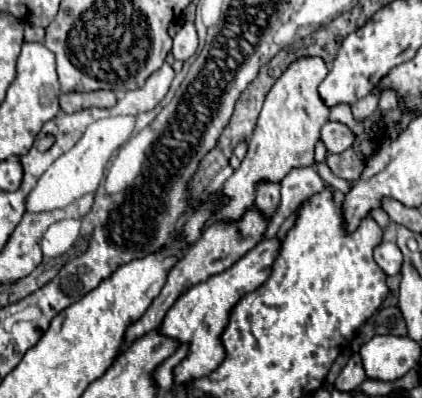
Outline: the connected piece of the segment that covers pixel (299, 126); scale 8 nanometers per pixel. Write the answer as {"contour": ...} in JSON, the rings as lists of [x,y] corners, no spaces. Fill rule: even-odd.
{"contour":[[[313,56],[313,58],[297,58],[281,74],[281,78],[277,78],[277,82],[273,84],[273,88],[265,98],[255,132],[249,140],[249,152],[241,162],[241,166],[223,186],[223,194],[231,198],[231,202],[221,208],[223,220],[239,220],[243,212],[253,206],[257,182],[261,180],[281,182],[291,168],[313,164],[315,142],[319,140],[321,126],[329,120],[329,108],[325,106],[325,102],[321,102],[321,96],[317,92],[317,86],[323,82],[327,72],[329,72],[327,62],[319,56]]]}

